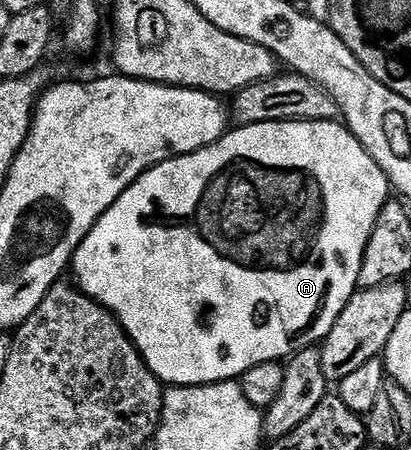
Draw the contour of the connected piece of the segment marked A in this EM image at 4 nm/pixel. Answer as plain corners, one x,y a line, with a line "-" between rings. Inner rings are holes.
279,120
278,122
262,122
261,124
245,124
243,126
233,127
225,132
224,137
217,144
206,146
197,152
191,152
185,156
174,156
163,160
161,164
155,164
148,171
143,172
132,185
118,198
118,202
114,202
114,206
110,206
110,210
106,210
106,214
100,221
92,227
92,232
80,244
80,249
76,251
74,257
74,272
76,268
76,276
78,286
87,296
91,296
93,300
97,300
99,304
103,304
120,319
120,324
127,330
128,336
135,342
137,350
144,355
144,360
157,378
168,386
191,386
194,384
221,384
224,380
233,382
239,381
241,376
245,376
254,366
265,364
266,362
284,362
289,358
301,352
303,348
311,348
325,341
331,331
334,330
335,323
338,322
339,316
346,306
352,301
358,289
361,287
360,275
362,274
362,266
364,265
364,255
368,249
368,243
372,237
372,232
376,228
376,223
380,220
380,212
390,199
390,181
388,173
380,167
378,163
368,151
362,146
362,142
349,132
343,123
333,122
330,120

